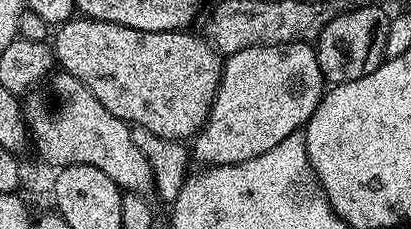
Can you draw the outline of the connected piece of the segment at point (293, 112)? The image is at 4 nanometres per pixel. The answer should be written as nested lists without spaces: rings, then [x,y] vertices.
[[[309,42],[260,44],[240,49],[225,56],[220,85],[212,101],[206,124],[192,140],[192,155],[199,164],[215,167],[223,163],[232,165],[260,157],[268,149],[276,149],[284,137],[301,132],[320,105],[324,94],[324,80],[318,52]]]

